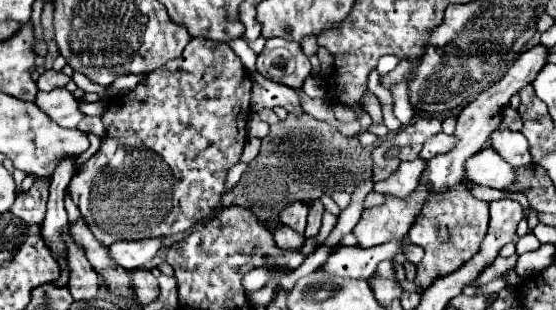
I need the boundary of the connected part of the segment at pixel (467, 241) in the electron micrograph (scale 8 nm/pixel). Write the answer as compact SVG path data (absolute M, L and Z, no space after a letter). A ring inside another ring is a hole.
M463 184L451 186L449 190L445 190L445 194L437 194L437 198L429 198L429 202L425 202L425 214L421 214L421 218L417 218L417 222L409 230L409 240L425 248L425 256L417 264L415 276L417 286L421 286L421 290L427 290L433 284L433 280L455 272L469 258L473 258L473 254L477 254L479 244L487 234L487 224L489 224L489 204L473 198L473 194ZM439 226L447 226L451 230L453 234L451 242L441 244L437 240Z

